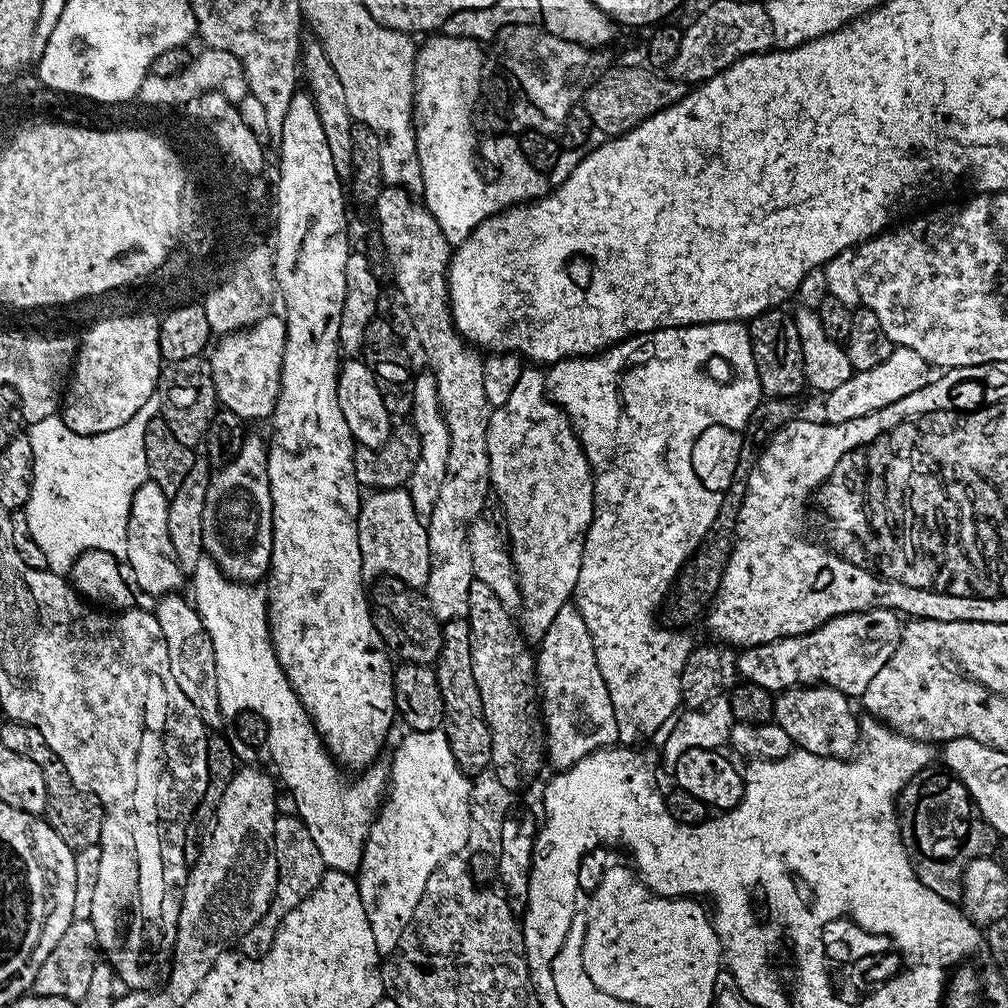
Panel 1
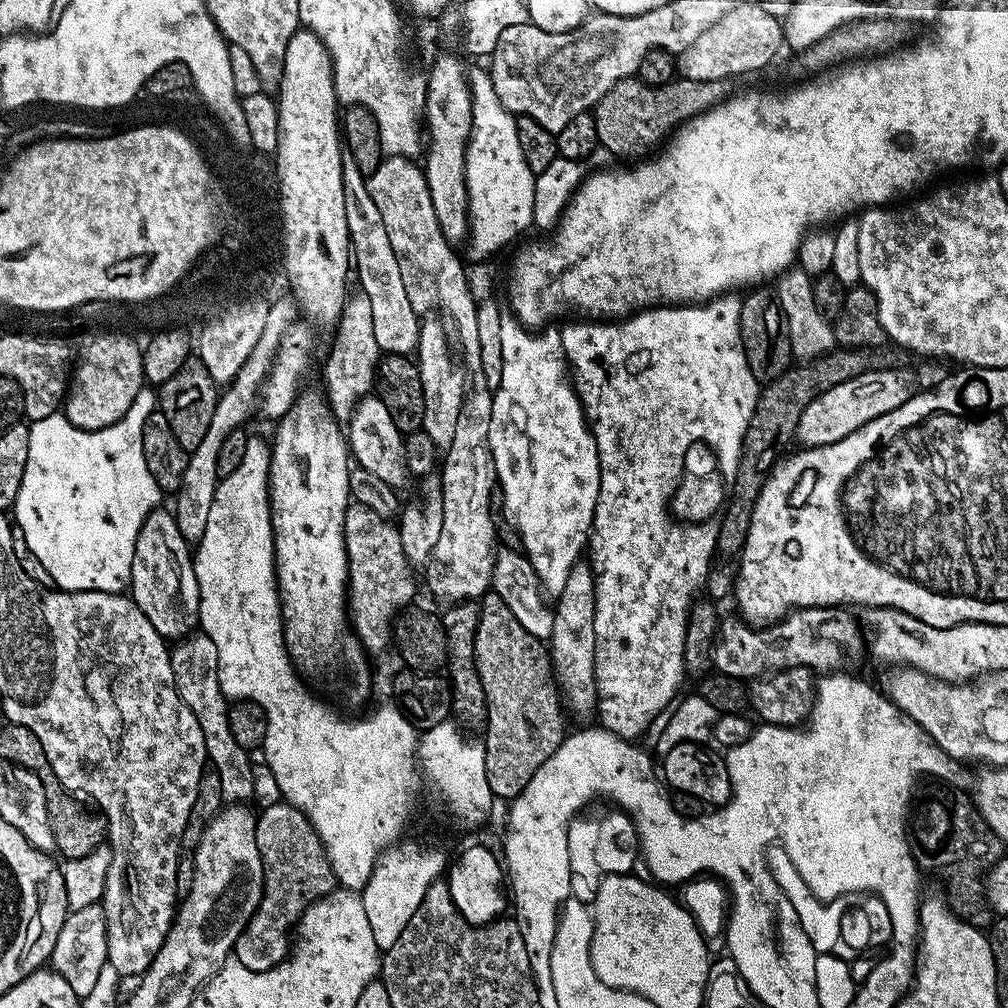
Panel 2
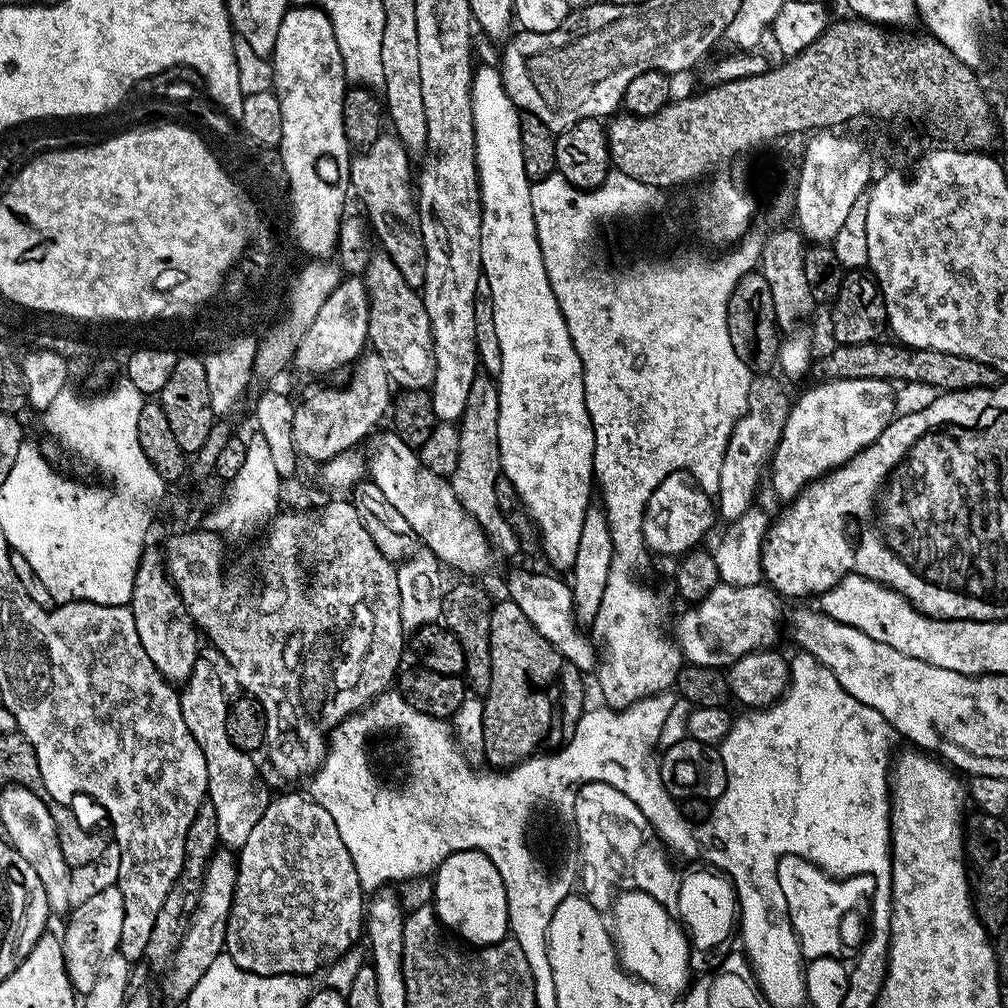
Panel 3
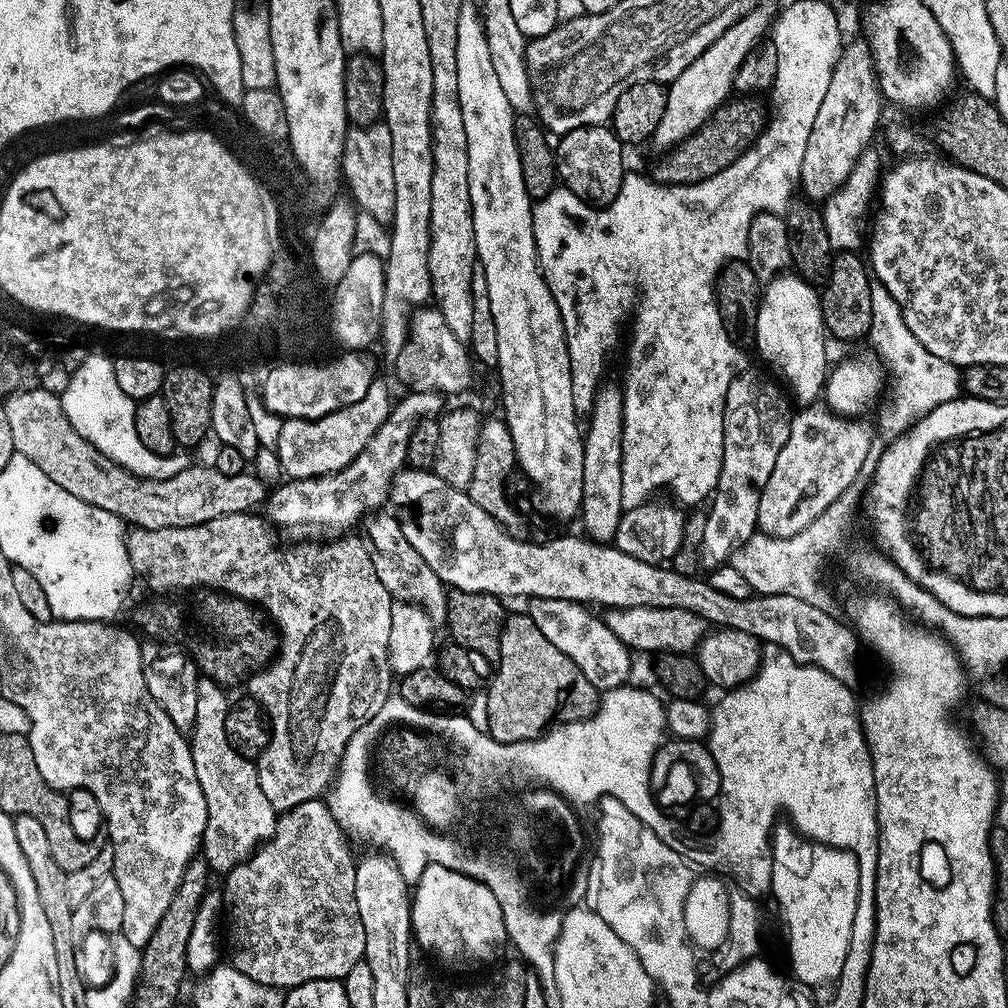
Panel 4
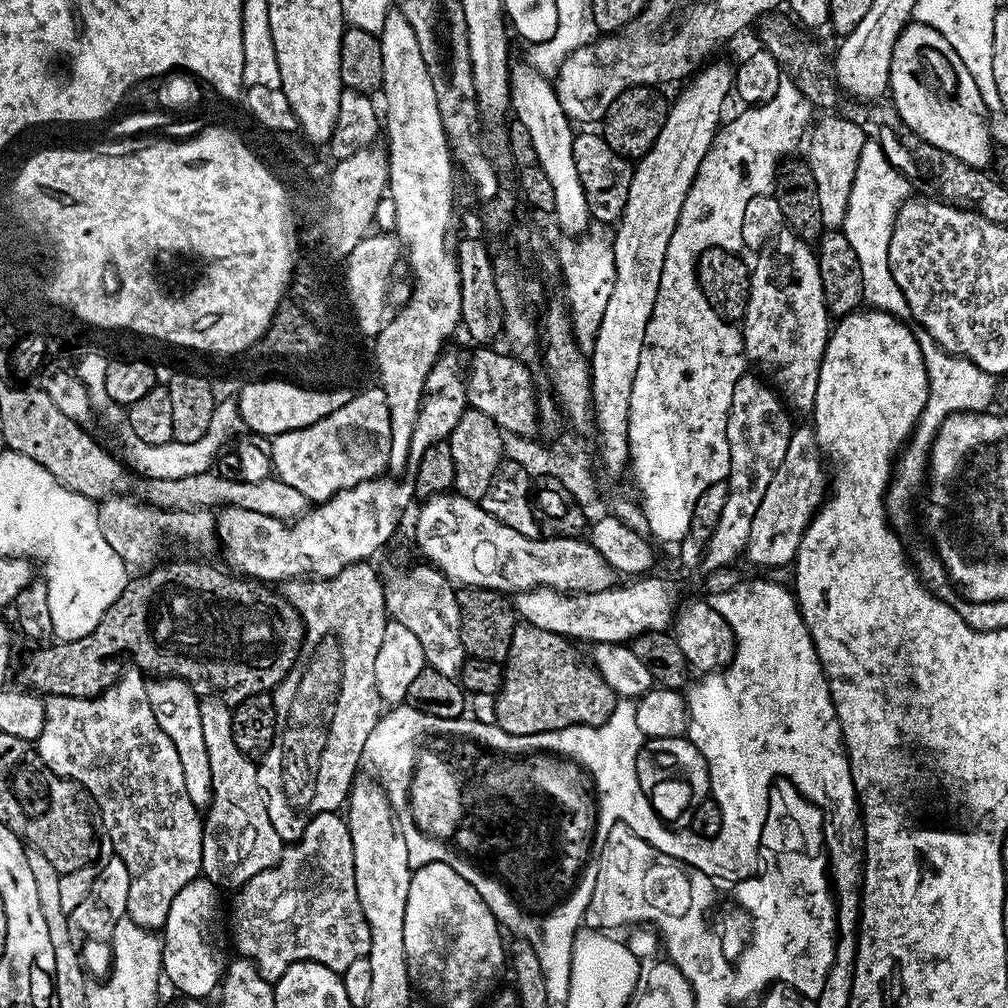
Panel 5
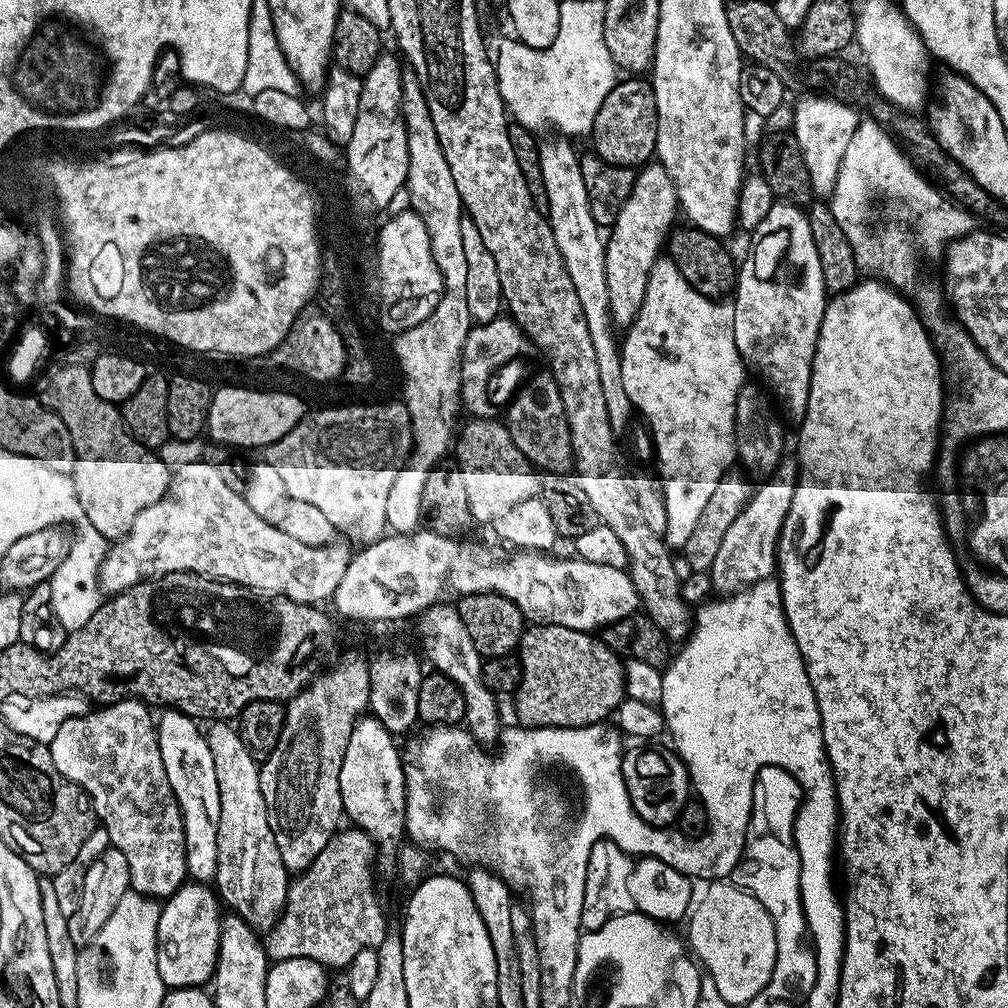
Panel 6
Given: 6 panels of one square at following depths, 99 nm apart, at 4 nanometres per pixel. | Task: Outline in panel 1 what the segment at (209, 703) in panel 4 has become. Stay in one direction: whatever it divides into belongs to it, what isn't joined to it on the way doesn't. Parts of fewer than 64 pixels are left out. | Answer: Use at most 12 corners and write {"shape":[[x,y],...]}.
{"shape":[[183,595],[155,601],[174,682],[204,727],[218,706],[214,642]]}

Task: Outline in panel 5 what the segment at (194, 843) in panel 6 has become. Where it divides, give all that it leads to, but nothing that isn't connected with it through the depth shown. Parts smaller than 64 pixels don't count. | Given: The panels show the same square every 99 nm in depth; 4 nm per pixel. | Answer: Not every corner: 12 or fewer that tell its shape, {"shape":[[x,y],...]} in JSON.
{"shape":[[177,676],[149,679],[150,710],[174,742],[196,808],[212,800],[201,697]]}

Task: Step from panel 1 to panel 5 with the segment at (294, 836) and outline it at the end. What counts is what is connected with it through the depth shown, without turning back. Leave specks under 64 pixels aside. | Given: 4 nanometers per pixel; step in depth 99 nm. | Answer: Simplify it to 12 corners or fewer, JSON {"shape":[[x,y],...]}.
{"shape":[[339,811],[235,893],[230,940],[275,982],[370,950]]}

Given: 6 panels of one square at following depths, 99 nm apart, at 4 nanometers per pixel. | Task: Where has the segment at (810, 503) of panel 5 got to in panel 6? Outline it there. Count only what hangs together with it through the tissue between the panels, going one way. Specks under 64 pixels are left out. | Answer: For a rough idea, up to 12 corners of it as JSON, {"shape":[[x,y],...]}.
{"shape":[[784,458],[726,530],[713,593],[776,572],[797,461]]}

